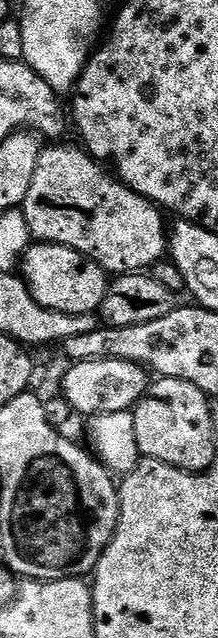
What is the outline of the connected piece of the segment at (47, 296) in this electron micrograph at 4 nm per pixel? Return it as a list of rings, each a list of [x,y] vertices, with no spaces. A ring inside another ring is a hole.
[[[35,241],[29,245],[20,261],[20,274],[30,294],[40,305],[69,314],[94,314],[101,311],[106,289],[111,283],[100,264],[55,242]]]

